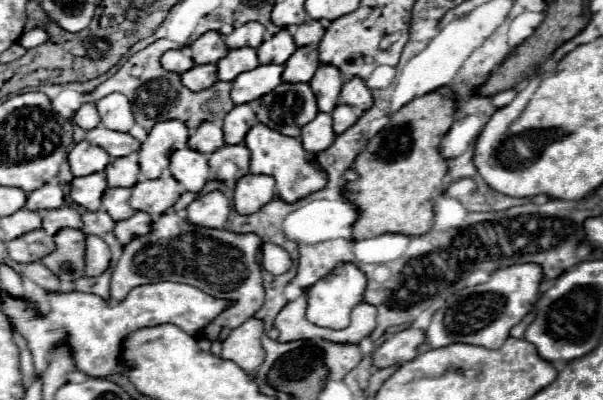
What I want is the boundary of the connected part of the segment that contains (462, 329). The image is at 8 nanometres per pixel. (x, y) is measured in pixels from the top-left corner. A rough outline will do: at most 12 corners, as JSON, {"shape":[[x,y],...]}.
{"shape":[[514,264],[450,296],[426,344],[500,348],[534,306],[542,268]]}

